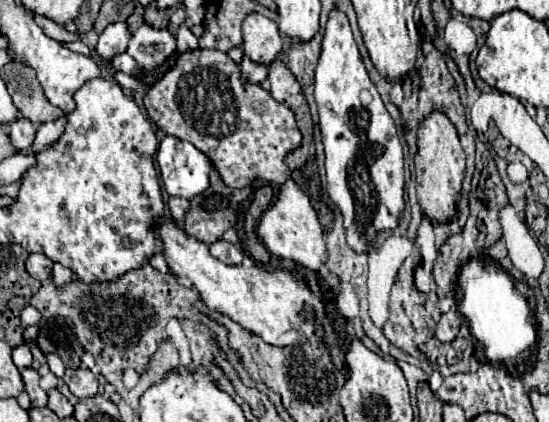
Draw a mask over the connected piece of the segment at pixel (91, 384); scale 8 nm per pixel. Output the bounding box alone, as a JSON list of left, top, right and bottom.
[63,367,99,399]

